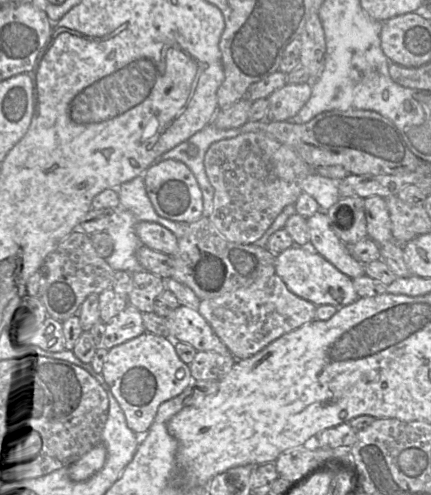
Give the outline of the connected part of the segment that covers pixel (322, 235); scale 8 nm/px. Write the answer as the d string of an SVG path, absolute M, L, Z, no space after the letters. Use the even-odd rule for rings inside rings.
M320 210L307 218L307 224L310 248L351 279L365 275L365 265L353 258L348 246L331 229L326 211Z

